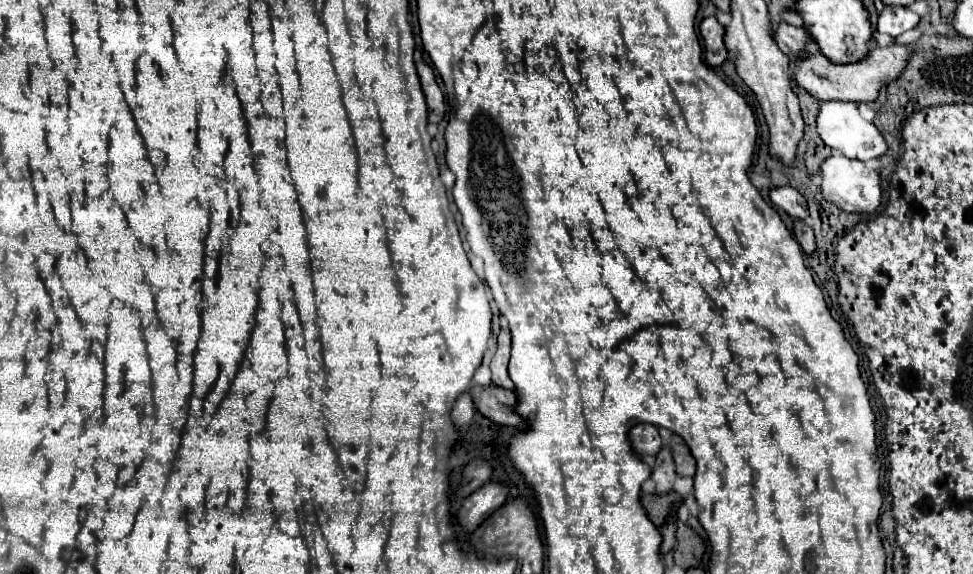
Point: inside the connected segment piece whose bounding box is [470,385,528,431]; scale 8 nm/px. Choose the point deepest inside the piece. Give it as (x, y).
(497, 404)

